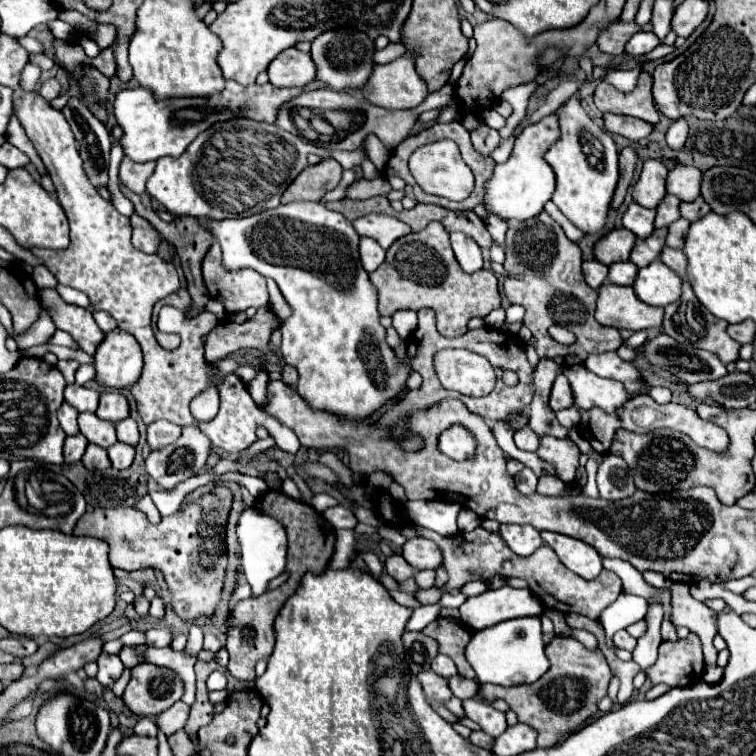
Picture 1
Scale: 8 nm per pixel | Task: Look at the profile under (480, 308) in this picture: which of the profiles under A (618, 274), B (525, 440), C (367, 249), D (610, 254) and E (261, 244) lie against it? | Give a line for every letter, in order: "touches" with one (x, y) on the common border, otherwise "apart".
A: apart
B: apart
C: touches (379, 264)
D: apart
E: touches (377, 293)

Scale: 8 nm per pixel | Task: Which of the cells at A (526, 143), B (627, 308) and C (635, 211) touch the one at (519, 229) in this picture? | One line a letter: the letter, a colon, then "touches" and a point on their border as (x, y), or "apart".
A: touches (526, 219)
B: touches (597, 320)
C: apart

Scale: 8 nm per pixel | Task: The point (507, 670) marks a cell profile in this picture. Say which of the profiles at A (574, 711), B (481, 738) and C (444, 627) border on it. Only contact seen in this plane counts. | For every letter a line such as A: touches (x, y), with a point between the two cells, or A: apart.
A: touches (524, 684)
B: apart
C: touches (466, 657)

